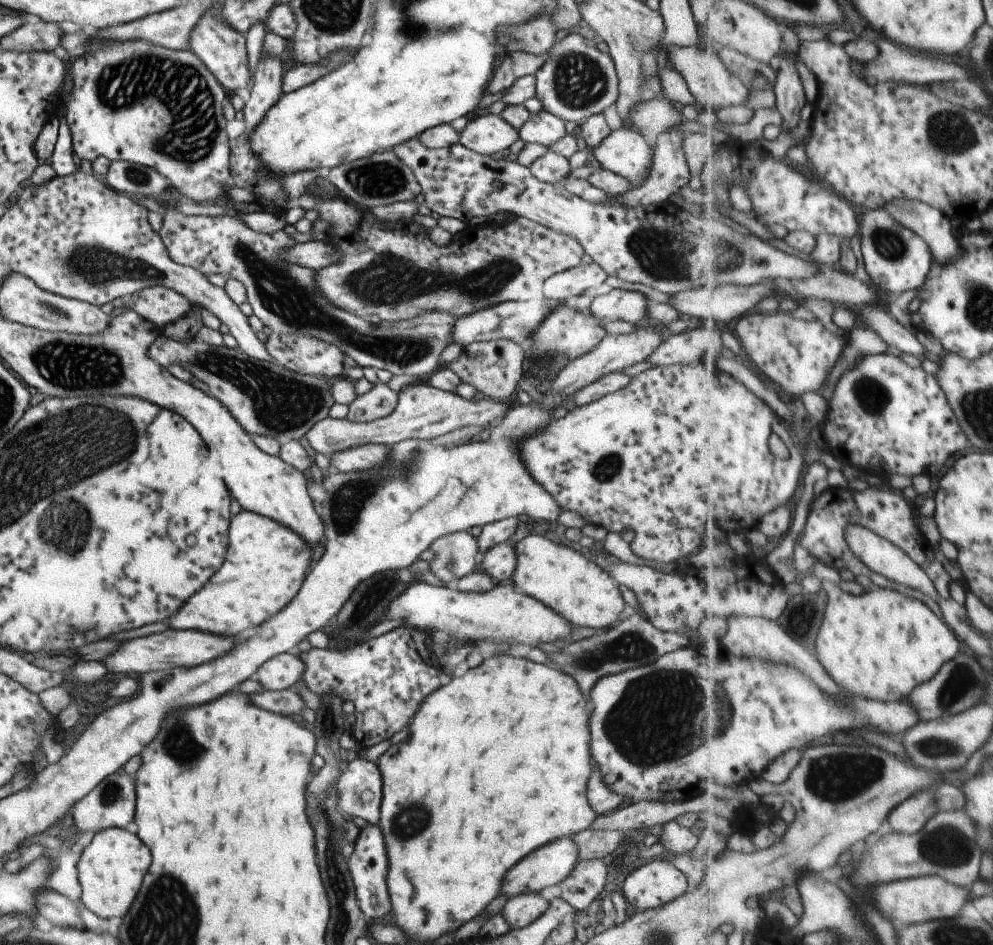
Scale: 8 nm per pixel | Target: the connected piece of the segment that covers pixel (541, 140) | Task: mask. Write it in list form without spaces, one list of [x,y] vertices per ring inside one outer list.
[[[541,109],[538,114],[530,114],[523,126],[517,129],[518,139],[522,144],[537,143],[549,149],[553,142],[565,136],[564,126],[557,116]]]

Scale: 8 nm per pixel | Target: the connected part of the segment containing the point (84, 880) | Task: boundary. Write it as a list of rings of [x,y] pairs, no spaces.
[[[110,827],[95,833],[77,862],[77,881],[83,906],[103,919],[123,917],[141,887],[151,861],[149,856],[149,850],[124,829]]]

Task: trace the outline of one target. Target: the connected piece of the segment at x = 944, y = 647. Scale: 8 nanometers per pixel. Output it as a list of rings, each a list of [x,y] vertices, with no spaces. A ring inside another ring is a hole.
[[[825,582],[825,590],[831,596],[825,620],[821,621],[818,629],[816,657],[829,676],[848,693],[879,701],[903,700],[915,690],[915,686],[931,680],[937,672],[940,673],[941,666],[961,652],[961,642],[957,640],[955,632],[925,602],[918,600],[916,593],[891,585],[895,590],[871,587],[864,595],[854,596],[837,585]]]

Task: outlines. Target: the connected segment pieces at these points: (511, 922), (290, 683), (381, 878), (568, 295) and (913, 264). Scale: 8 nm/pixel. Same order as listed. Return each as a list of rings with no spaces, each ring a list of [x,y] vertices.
[[[523,892],[523,894],[515,896],[515,898],[511,898],[511,900],[503,906],[503,920],[507,922],[509,928],[523,928],[523,926],[530,924],[549,908],[549,901],[541,897],[539,893],[540,892]]]
[[[294,652],[280,653],[265,660],[252,677],[263,689],[279,691],[293,687],[303,674],[303,664]]]
[[[367,824],[360,830],[357,840],[353,842],[353,852],[346,861],[348,872],[355,890],[357,905],[365,918],[381,918],[389,912],[389,896],[385,888],[385,872],[387,872],[387,856],[385,844],[379,826]]]
[[[585,262],[543,280],[542,296],[552,300],[574,301],[587,288],[597,288],[605,278],[605,272],[597,264]]]
[[[883,209],[864,210],[860,213],[861,252],[868,277],[882,291],[901,295],[907,290],[917,290],[928,280],[934,255],[929,244],[913,230],[897,224],[897,220]]]

